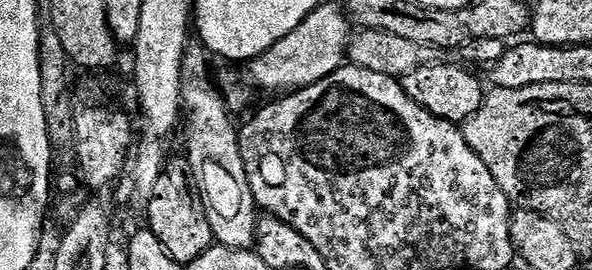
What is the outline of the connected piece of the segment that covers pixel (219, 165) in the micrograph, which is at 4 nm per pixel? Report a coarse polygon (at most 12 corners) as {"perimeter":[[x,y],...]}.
{"perimeter":[[188,44],[181,113],[199,204],[227,249],[255,243],[239,129]]}

